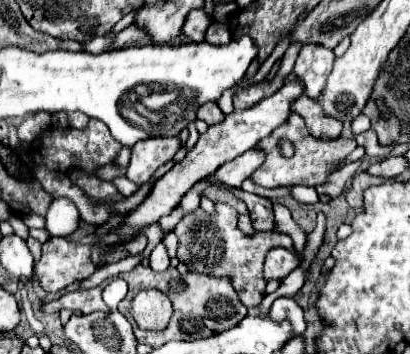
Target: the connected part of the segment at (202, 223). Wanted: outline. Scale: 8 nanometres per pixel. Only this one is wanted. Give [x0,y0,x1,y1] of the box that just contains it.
[173,204,293,308]

